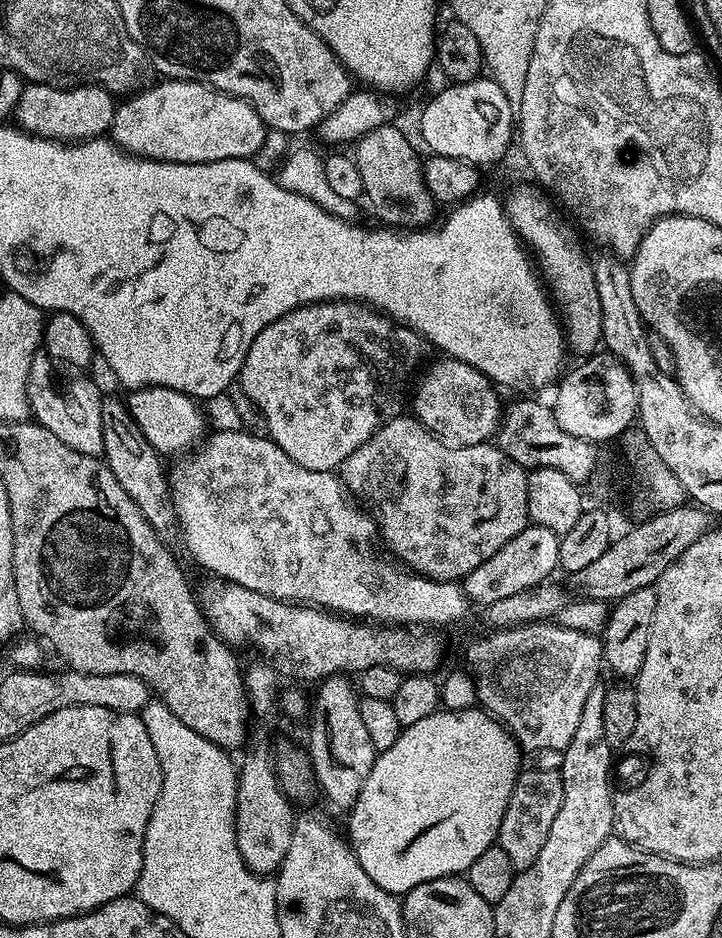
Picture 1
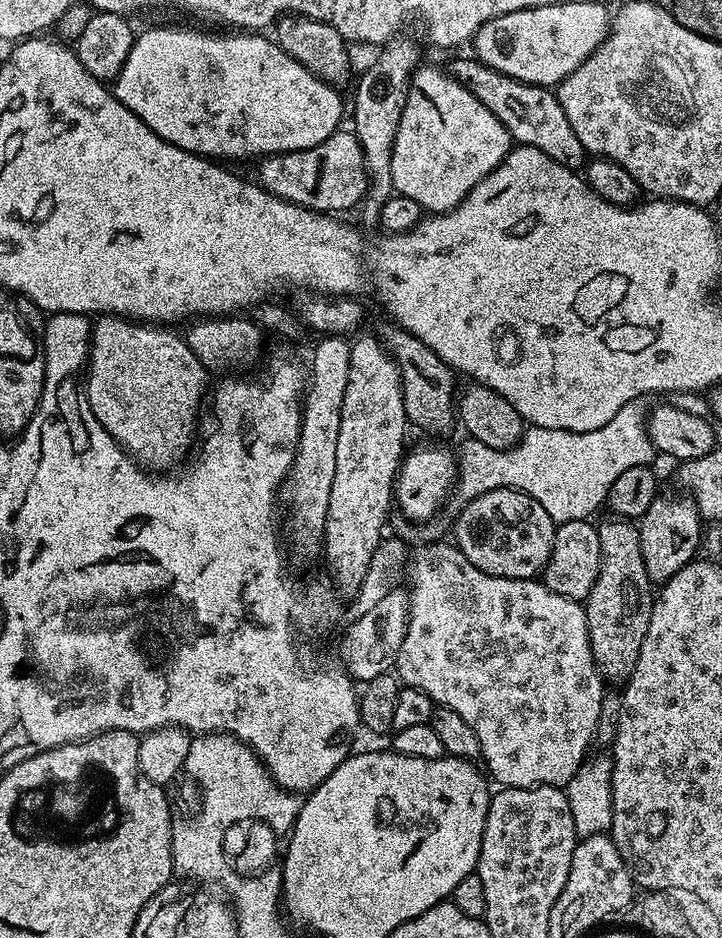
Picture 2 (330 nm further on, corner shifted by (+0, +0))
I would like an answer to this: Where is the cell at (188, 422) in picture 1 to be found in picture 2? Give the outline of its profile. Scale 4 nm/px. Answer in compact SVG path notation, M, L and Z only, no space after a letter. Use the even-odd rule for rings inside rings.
M107 314L101 315L97 320L100 321L97 324L95 321L90 328L86 365L86 395L90 410L100 427L109 432L137 464L148 470L171 469L168 467L179 456L187 457L193 447L192 427L200 416L200 407L203 404L205 407L206 404L209 369L205 368L198 354L190 350L187 339L183 335L175 336L172 333L175 331L167 327Z

